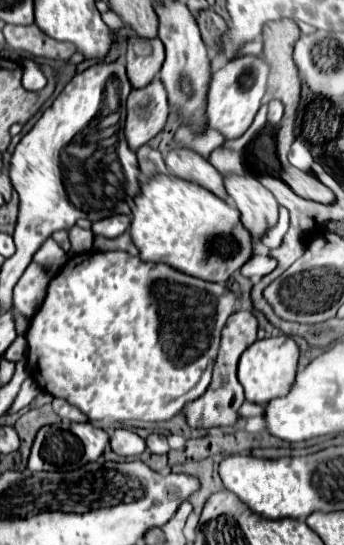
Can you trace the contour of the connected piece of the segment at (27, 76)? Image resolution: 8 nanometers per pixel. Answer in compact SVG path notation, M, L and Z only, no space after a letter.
M24 67L24 75L22 75L22 85L28 91L38 91L40 87L46 85L46 77L40 71L40 67Z

